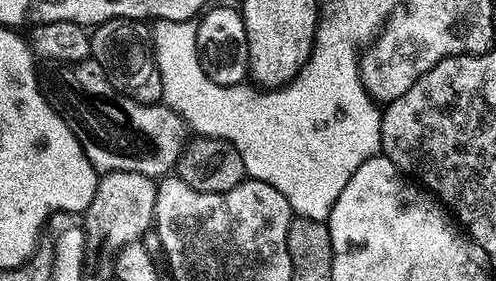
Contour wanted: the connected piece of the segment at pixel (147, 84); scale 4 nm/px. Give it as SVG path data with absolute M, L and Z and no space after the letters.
M108 20L91 29L91 59L102 66L106 78L123 96L139 104L155 104L162 97L162 78L158 74L156 53L149 40L150 32L143 23L130 20Z

